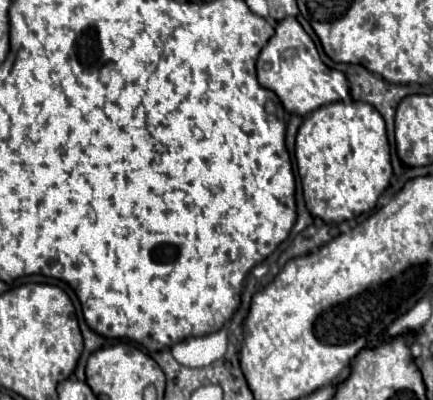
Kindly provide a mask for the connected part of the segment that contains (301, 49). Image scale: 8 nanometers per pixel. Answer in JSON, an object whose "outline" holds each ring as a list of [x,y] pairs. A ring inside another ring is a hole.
{"outline":[[[283,19],[275,27],[275,35],[263,47],[257,59],[257,79],[265,89],[275,91],[285,111],[305,117],[321,105],[343,101],[349,103],[349,83],[341,71],[329,69],[311,41],[311,37],[303,31],[297,19]]]}

